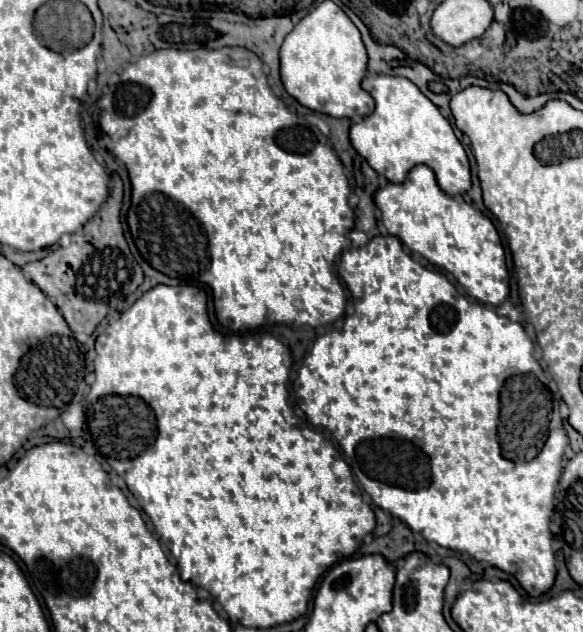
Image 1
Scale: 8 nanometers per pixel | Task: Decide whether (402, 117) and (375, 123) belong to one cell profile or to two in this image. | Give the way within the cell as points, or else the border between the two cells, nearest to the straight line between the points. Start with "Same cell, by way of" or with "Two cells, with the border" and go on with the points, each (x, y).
Same cell, by way of (384, 128)

